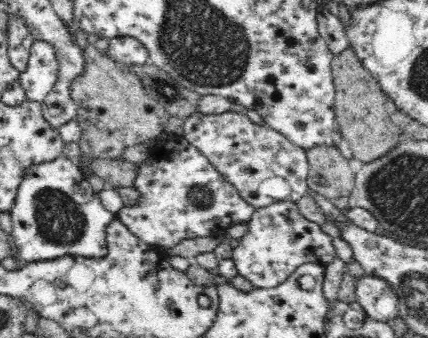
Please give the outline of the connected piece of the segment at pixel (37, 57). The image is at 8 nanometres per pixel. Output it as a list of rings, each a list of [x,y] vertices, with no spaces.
[[[35,41],[30,49],[27,70],[18,79],[26,92],[26,100],[43,102],[55,86],[58,72],[56,49],[49,43]]]

